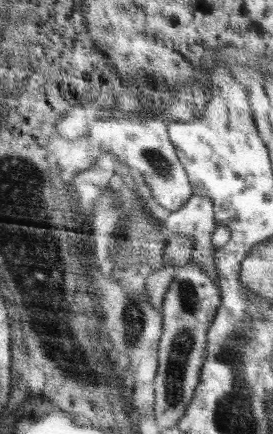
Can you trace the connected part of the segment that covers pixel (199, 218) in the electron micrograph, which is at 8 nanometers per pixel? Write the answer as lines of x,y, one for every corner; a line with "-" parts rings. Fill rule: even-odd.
193,193
179,210
170,212
163,226
170,235
184,234
193,241
191,261
207,272
218,286
214,257
216,248
211,242
212,232
217,227
212,200

